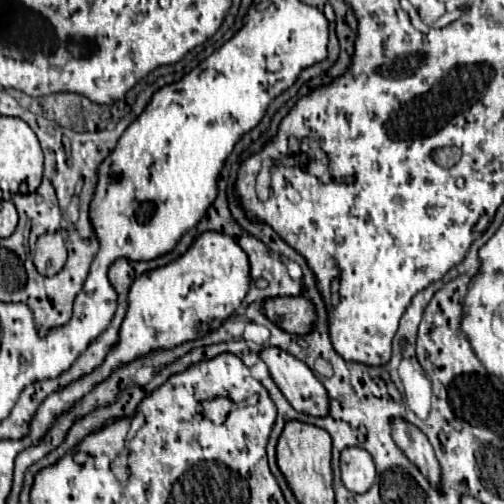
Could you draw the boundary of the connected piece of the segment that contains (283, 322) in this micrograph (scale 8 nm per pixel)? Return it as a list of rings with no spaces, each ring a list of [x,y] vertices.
[[[305,296],[293,298],[271,298],[265,302],[265,314],[279,328],[291,334],[307,334],[315,324],[313,302]]]

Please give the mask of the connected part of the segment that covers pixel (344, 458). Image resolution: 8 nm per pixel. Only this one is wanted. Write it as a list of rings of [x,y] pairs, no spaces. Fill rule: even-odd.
[[[345,448],[341,452],[341,480],[347,490],[363,494],[375,482],[375,462],[365,448]]]

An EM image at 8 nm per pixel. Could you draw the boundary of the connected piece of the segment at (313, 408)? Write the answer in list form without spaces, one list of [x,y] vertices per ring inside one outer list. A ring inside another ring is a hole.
[[[265,348],[261,360],[269,366],[275,384],[297,412],[309,416],[329,414],[329,394],[305,362],[279,348]]]

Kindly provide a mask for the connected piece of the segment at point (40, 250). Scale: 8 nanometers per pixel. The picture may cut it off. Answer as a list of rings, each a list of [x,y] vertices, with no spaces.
[[[53,232],[37,240],[33,262],[39,274],[55,276],[65,266],[65,260],[67,260],[67,248],[61,232]]]

